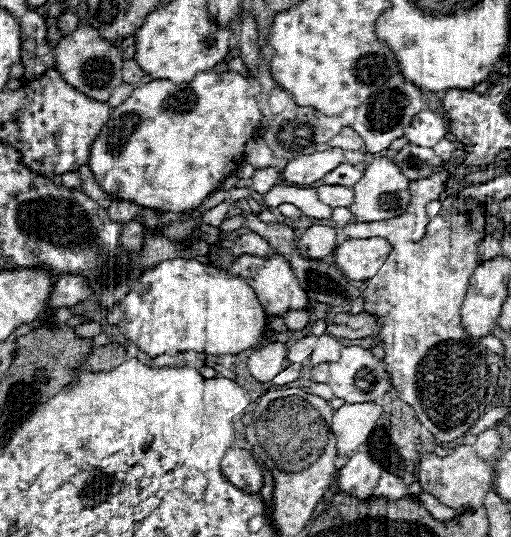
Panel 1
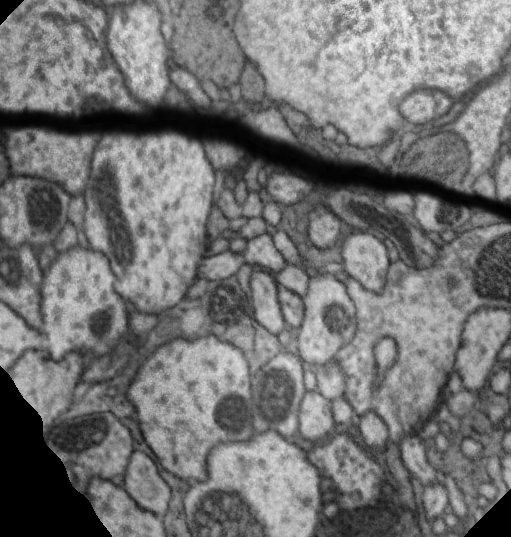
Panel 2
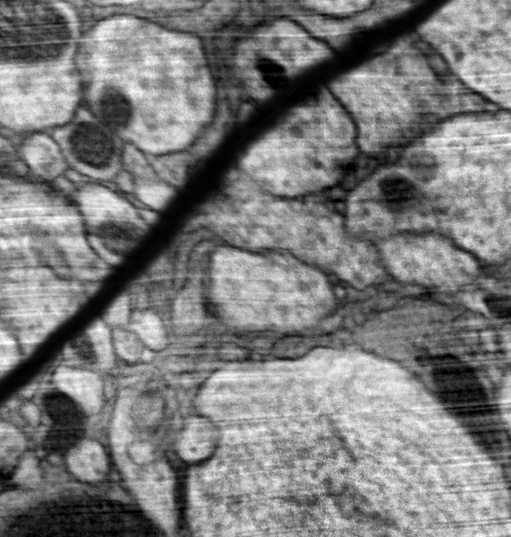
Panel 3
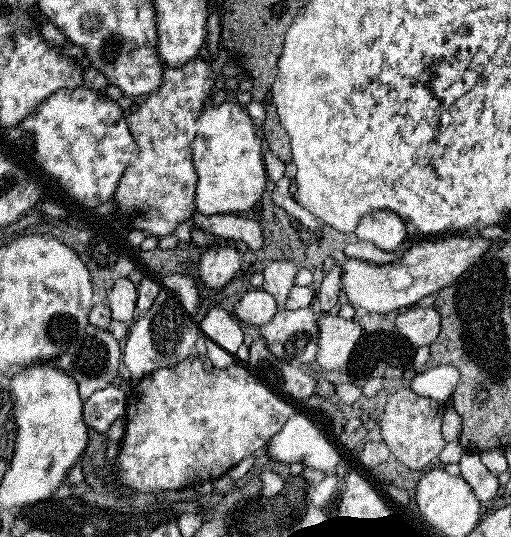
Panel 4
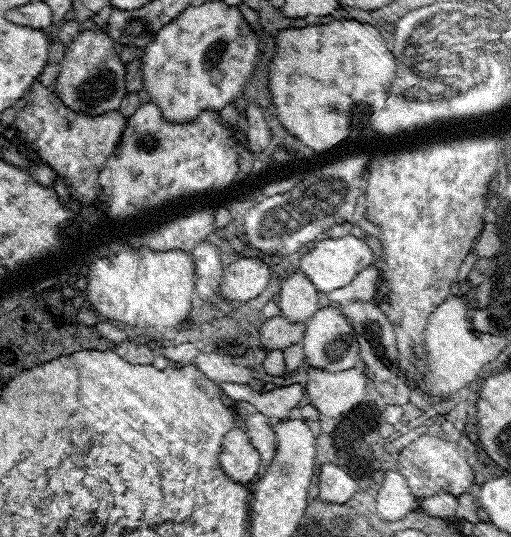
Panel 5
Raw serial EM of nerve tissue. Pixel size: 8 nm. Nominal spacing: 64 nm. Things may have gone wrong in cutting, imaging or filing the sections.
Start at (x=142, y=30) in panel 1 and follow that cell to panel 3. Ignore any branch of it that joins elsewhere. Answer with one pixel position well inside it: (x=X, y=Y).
(x=286, y=71)

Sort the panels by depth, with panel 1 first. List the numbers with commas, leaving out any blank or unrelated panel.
1, 2, 3, 4, 5

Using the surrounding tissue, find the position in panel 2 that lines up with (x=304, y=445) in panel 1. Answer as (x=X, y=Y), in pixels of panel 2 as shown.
(x=449, y=164)

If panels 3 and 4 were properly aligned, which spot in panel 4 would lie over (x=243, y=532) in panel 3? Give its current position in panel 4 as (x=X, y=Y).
(x=471, y=172)

